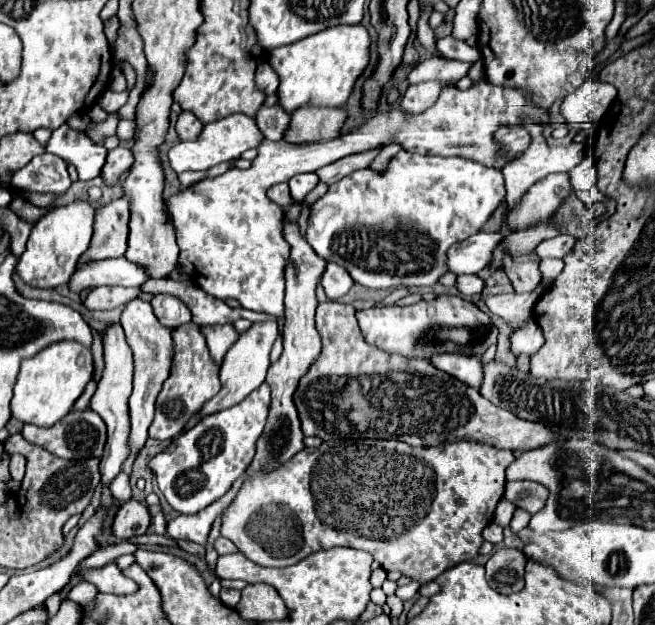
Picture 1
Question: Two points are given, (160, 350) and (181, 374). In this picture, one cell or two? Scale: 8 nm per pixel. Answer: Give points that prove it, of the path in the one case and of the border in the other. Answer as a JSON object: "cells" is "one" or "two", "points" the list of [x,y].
{"cells":"two","points":[[148,437],[149,426],[154,420],[157,398],[172,370],[174,358],[172,335],[174,329]]}

